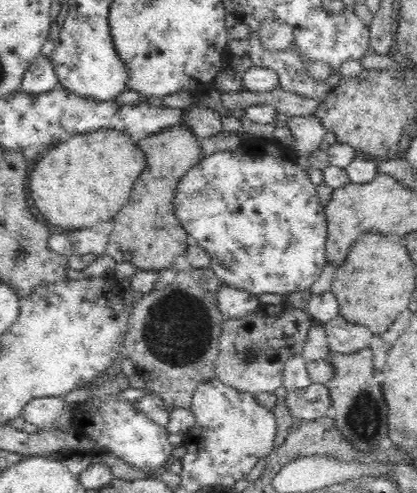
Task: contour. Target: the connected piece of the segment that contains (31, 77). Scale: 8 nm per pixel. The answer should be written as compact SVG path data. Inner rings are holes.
M41 54L25 72L20 90L31 95L39 95L49 93L57 86L59 79L55 74L53 63L49 57Z

